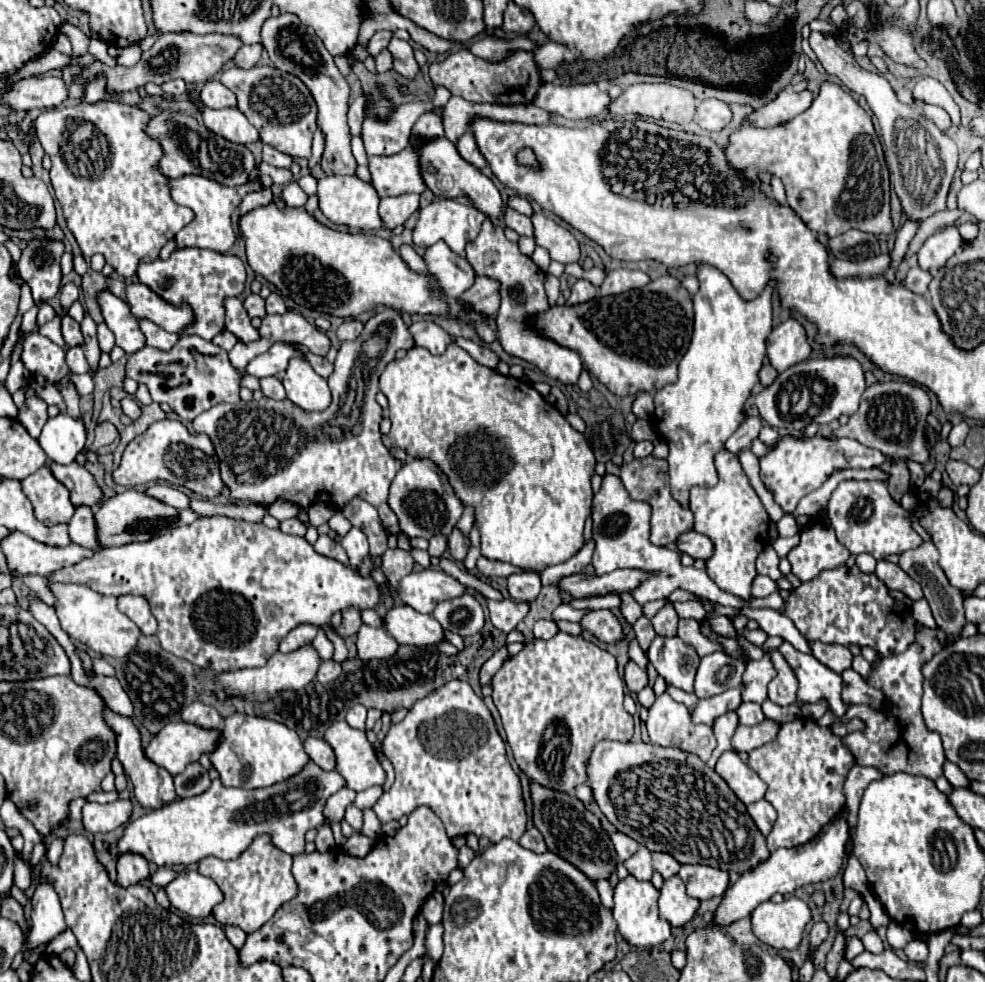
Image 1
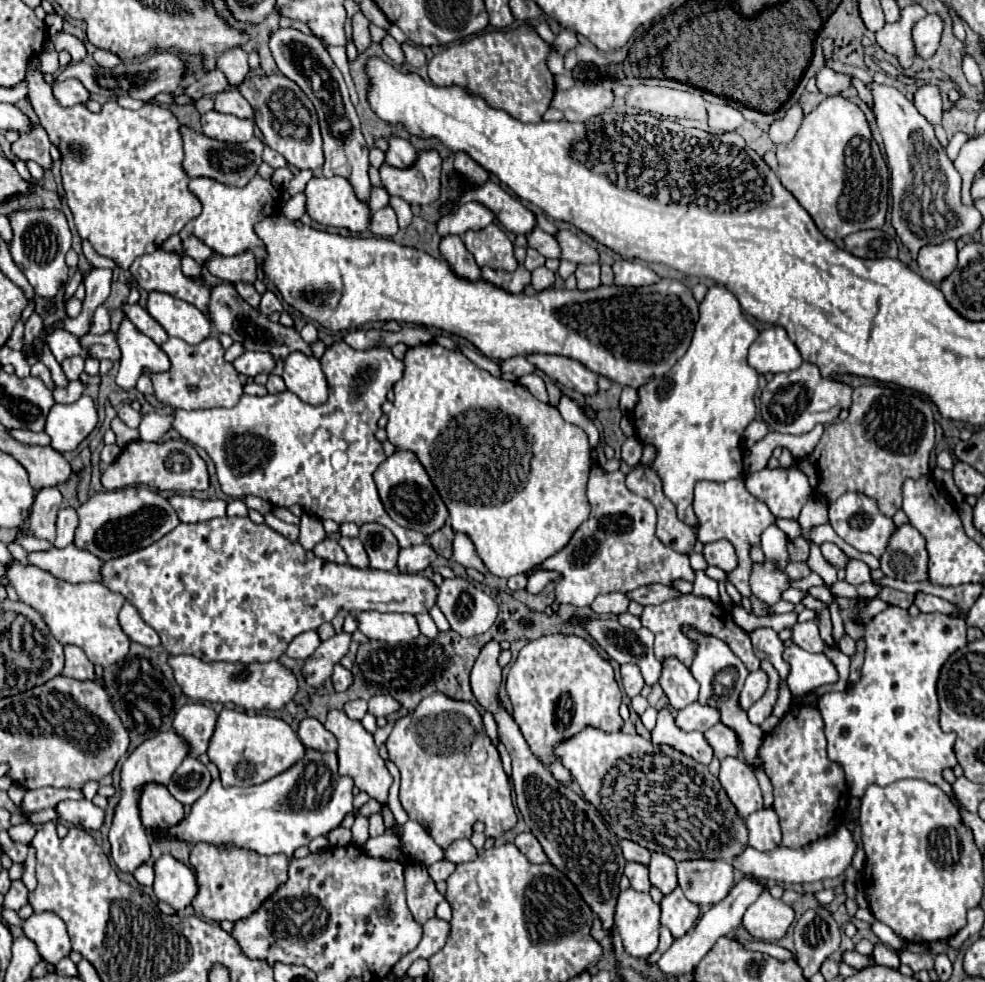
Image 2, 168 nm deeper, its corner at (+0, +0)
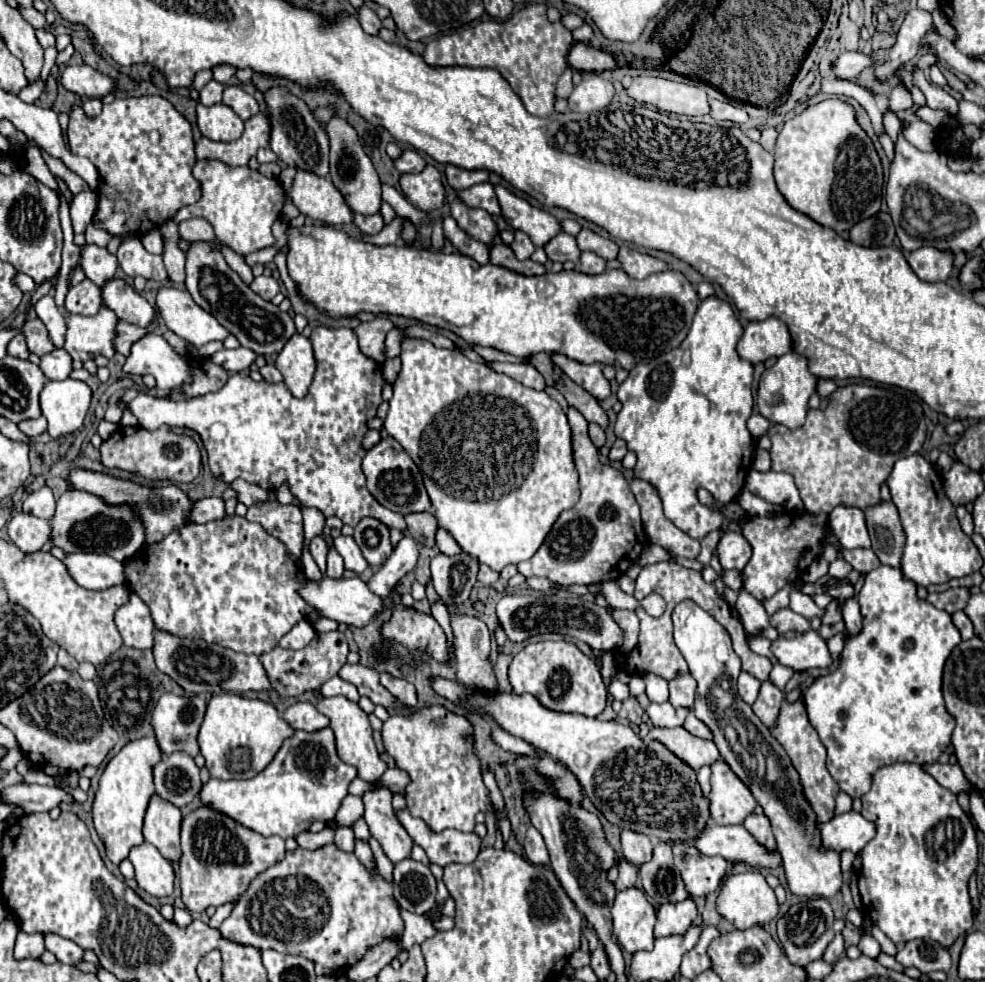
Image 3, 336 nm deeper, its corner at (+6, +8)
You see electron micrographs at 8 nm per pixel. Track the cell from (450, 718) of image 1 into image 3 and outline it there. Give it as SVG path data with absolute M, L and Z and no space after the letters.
M437 704L433 708L413 708L407 714L393 714L383 724L383 746L395 758L397 768L409 772L409 788L405 788L409 812L425 820L433 832L447 828L473 832L479 812L495 812L481 778L481 762L473 748L473 724L465 716Z

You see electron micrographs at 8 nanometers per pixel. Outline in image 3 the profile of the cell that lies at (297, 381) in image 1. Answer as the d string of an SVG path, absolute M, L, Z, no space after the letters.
M301 334L291 336L289 342L279 352L275 366L283 374L283 380L291 390L291 394L295 398L303 398L313 382L313 372L315 372L313 348L309 340Z

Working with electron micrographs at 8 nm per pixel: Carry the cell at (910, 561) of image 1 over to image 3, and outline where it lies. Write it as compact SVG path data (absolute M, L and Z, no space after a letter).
M879 502L877 506L865 510L865 518L873 542L873 552L881 564L899 568L901 552L905 546L905 532L901 528L897 508L891 502Z

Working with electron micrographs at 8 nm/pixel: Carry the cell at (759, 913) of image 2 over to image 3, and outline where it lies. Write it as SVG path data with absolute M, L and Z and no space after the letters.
M745 872L745 874L735 874L725 882L725 886L717 898L717 910L735 928L745 930L745 928L751 928L757 924L763 926L763 924L771 922L779 912L779 904L777 904L775 892L769 888L769 884L761 876L761 872Z

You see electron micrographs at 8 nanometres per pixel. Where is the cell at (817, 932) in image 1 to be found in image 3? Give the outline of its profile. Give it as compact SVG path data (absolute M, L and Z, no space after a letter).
M815 898L809 902L793 904L785 916L777 920L777 936L783 944L783 950L791 964L807 966L813 960L819 960L827 948L827 944L833 940L833 910L825 898Z

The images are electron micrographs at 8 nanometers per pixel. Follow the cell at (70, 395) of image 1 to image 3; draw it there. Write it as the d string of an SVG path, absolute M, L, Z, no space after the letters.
M29 318L23 326L23 334L27 338L27 346L31 352L35 352L37 356L45 356L49 352L55 350L49 332L45 328L45 324L39 318Z

